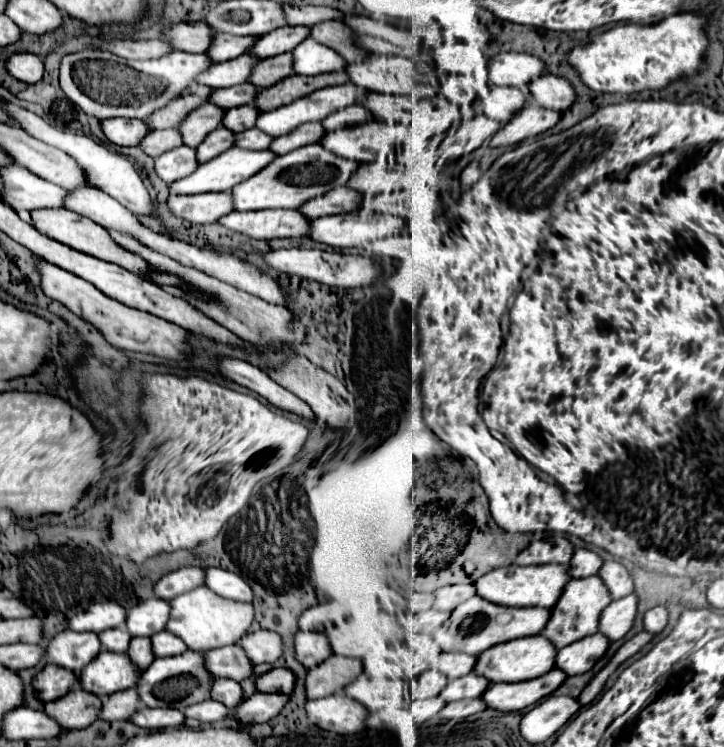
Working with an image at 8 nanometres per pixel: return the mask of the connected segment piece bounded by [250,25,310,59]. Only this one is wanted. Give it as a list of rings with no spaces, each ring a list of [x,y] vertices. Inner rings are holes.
[[[298,25],[280,27],[272,33],[262,35],[256,41],[256,45],[250,49],[250,53],[258,55],[260,59],[274,57],[274,55],[280,55],[280,53],[288,53],[288,51],[294,51],[294,47],[298,47],[298,43],[302,43],[308,35],[310,35],[308,27],[298,27]]]

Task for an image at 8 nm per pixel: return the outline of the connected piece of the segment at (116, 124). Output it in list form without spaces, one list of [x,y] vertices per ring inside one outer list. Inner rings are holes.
[[[106,119],[102,129],[116,145],[138,145],[150,133],[150,125],[142,119]]]

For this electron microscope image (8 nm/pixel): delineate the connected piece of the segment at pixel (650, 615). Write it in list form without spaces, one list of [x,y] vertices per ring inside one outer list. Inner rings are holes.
[[[654,607],[644,615],[644,629],[650,633],[660,633],[668,625],[668,609]]]

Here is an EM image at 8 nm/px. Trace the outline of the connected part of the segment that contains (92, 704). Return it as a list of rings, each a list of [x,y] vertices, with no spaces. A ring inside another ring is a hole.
[[[74,687],[70,695],[46,703],[44,711],[66,729],[86,729],[98,719],[100,709],[102,699],[98,695],[90,695],[90,691],[82,691],[82,687]]]

